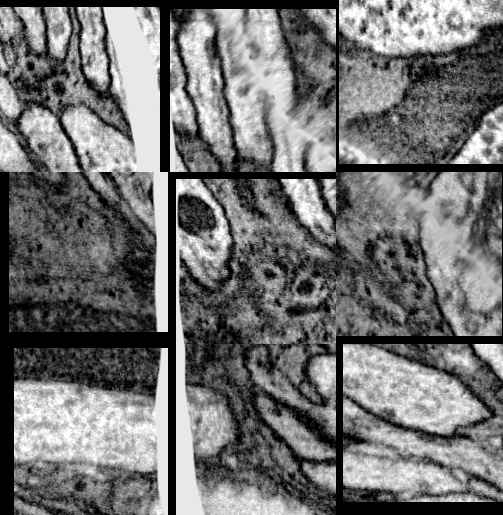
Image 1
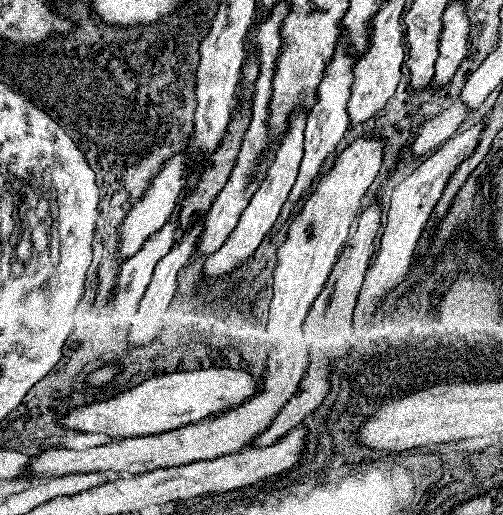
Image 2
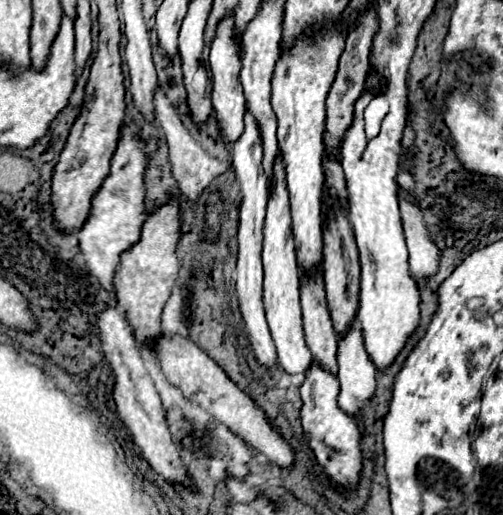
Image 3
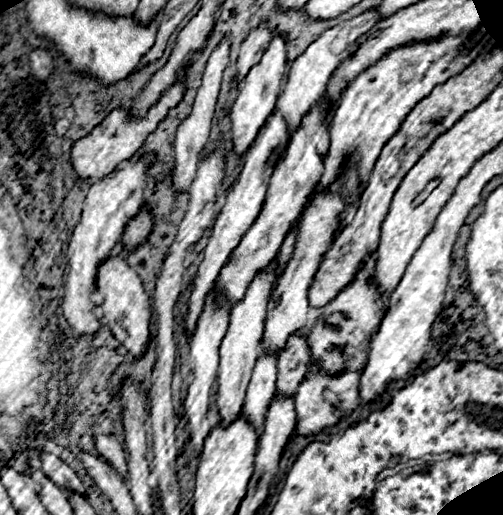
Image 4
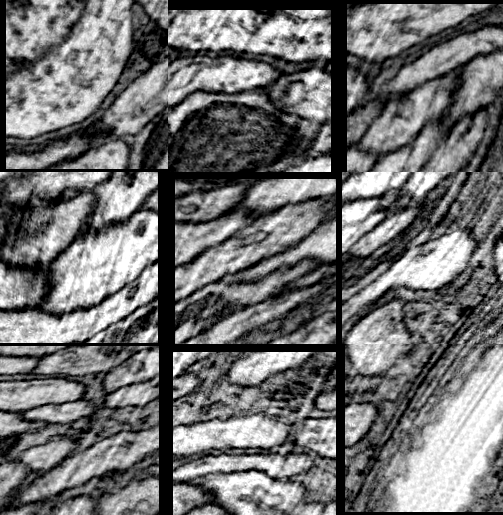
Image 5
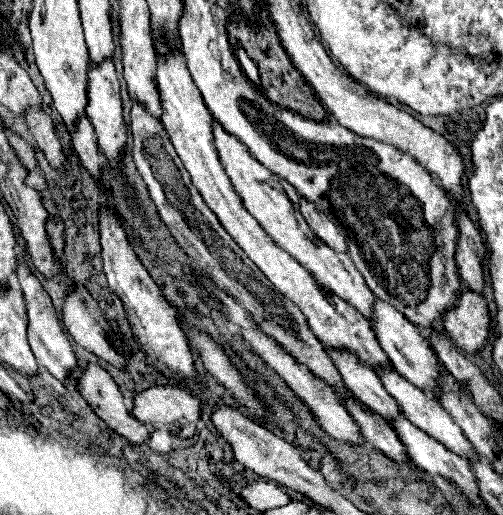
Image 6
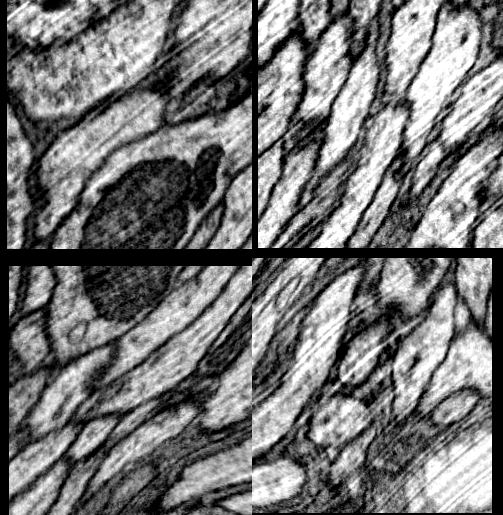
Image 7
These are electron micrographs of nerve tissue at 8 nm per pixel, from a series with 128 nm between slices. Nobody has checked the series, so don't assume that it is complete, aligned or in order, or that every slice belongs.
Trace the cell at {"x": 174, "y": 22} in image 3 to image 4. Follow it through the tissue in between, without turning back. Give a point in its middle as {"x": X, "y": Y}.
{"x": 253, "y": 46}

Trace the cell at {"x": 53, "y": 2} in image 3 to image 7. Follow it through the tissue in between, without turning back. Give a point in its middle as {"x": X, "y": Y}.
{"x": 497, "y": 243}

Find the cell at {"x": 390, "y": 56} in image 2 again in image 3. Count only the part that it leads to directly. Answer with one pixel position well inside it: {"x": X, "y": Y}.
{"x": 227, "y": 100}

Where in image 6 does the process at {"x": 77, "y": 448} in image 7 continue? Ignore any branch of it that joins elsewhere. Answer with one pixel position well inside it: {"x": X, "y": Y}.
{"x": 367, "y": 390}

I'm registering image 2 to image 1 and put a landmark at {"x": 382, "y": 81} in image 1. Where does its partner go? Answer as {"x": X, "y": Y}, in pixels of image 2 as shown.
{"x": 145, "y": 88}

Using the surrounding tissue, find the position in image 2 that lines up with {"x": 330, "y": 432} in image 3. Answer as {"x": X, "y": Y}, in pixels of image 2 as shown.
{"x": 99, "y": 383}

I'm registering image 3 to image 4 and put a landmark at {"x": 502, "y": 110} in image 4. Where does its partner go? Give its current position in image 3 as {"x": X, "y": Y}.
{"x": 397, "y": 21}

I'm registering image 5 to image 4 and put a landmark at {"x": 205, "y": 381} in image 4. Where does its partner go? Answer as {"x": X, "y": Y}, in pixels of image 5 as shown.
{"x": 381, "y": 208}

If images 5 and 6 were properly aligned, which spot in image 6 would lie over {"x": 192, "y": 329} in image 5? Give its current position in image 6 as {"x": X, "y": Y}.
{"x": 174, "y": 217}

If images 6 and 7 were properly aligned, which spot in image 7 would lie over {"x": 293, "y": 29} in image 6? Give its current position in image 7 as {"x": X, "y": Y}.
{"x": 201, "y": 36}

